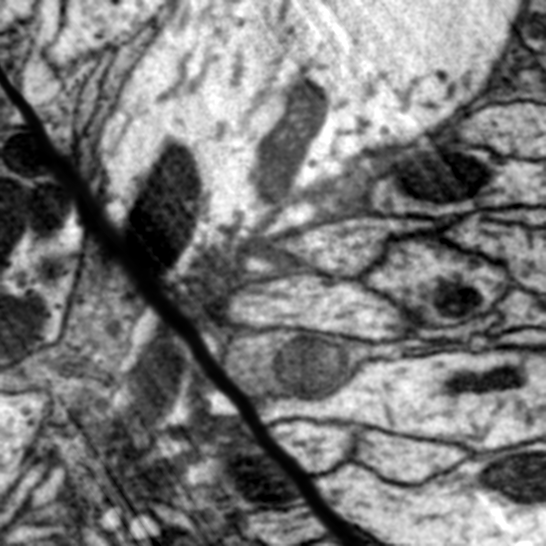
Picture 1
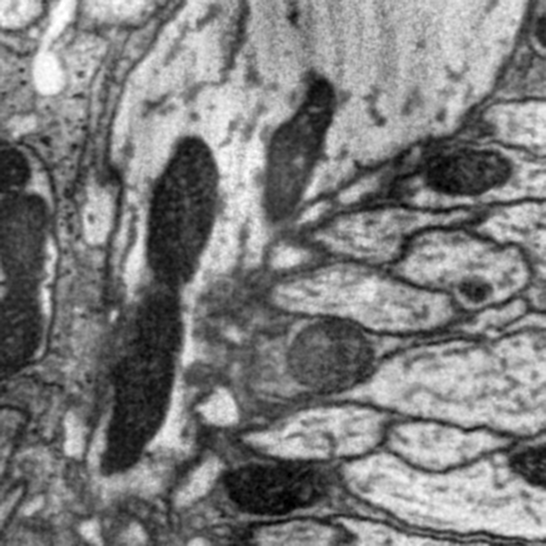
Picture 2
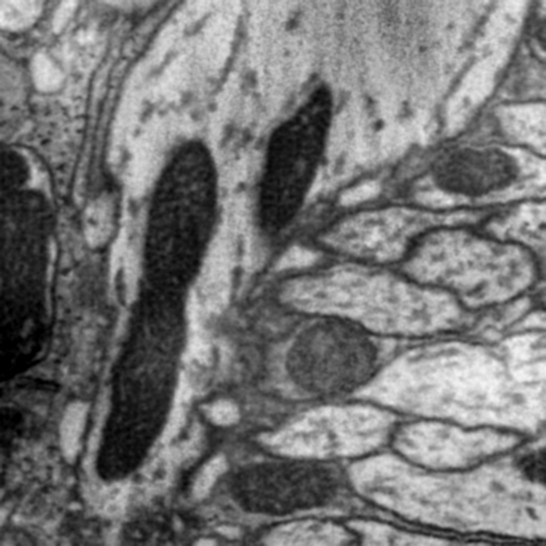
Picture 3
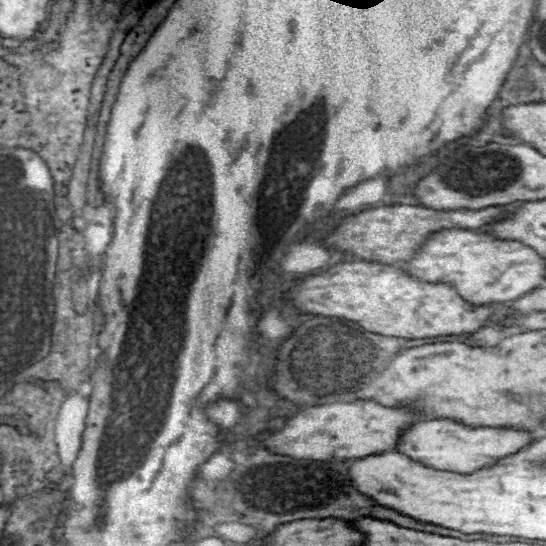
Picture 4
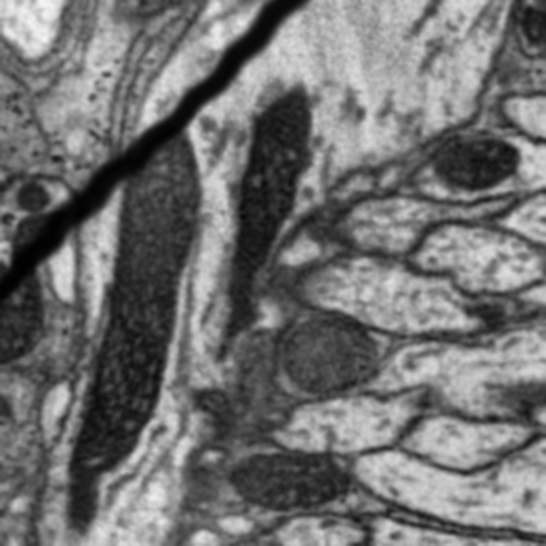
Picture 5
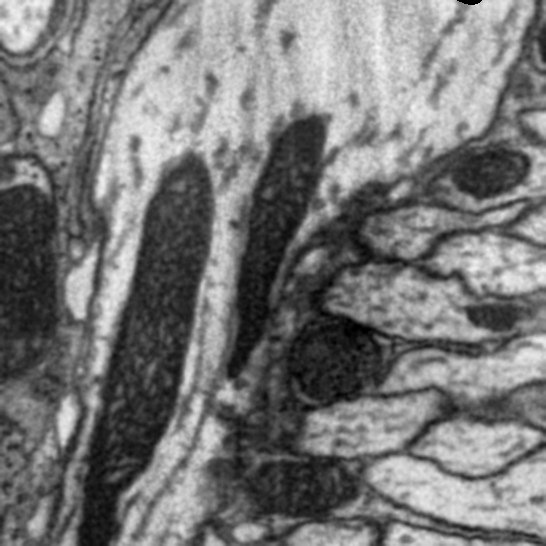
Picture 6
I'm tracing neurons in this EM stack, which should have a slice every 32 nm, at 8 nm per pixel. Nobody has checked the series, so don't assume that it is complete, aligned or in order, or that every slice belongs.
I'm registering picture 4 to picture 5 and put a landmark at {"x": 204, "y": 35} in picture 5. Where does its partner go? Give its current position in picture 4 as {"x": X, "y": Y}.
{"x": 183, "y": 14}

